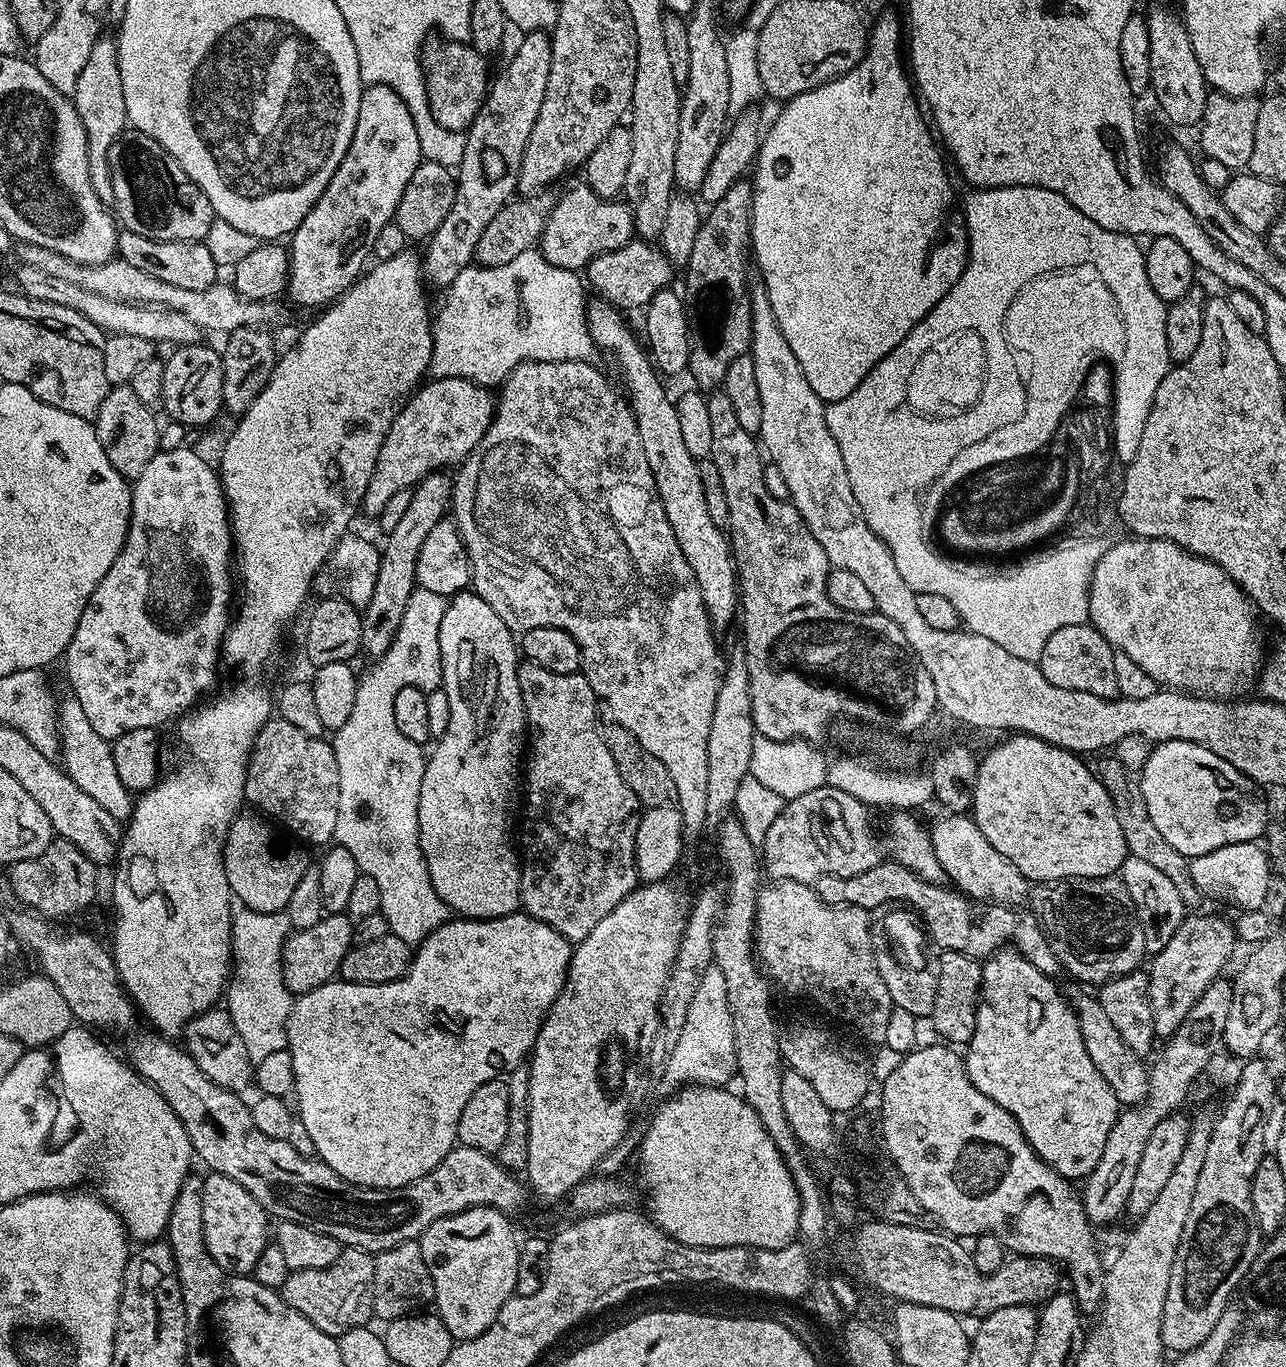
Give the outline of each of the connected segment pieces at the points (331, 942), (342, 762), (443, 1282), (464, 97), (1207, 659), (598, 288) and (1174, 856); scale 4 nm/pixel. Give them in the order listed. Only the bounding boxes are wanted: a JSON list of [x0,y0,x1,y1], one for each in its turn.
[[284,914,354,994],[330,587,450,946],[418,1206,520,1341],[422,38,489,132],[1088,538,1266,698],[586,238,674,310],[1096,754,1204,909]]

